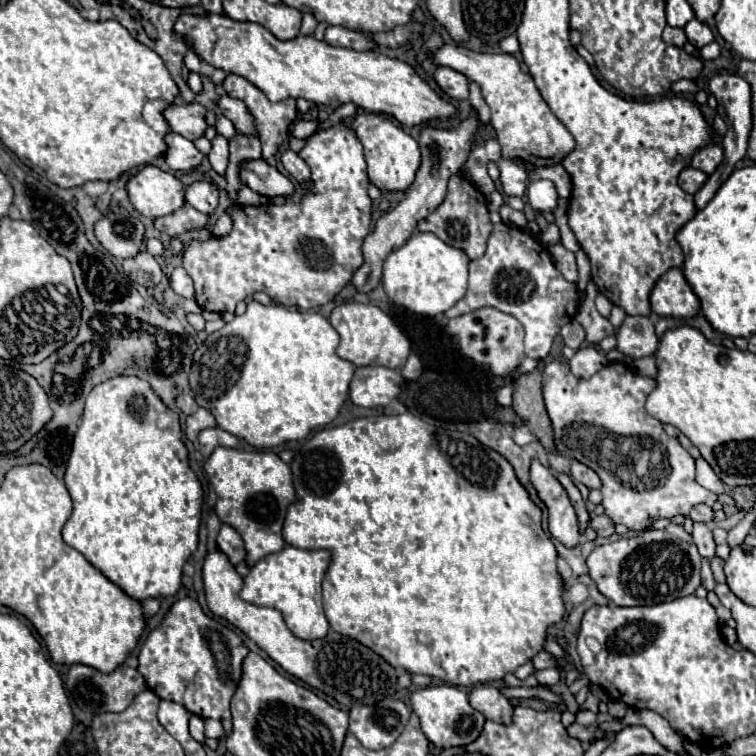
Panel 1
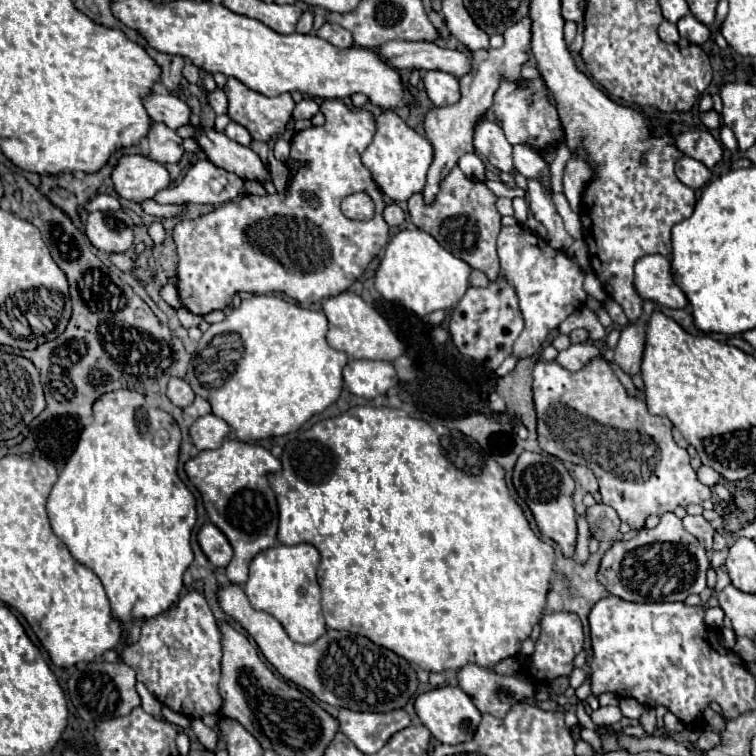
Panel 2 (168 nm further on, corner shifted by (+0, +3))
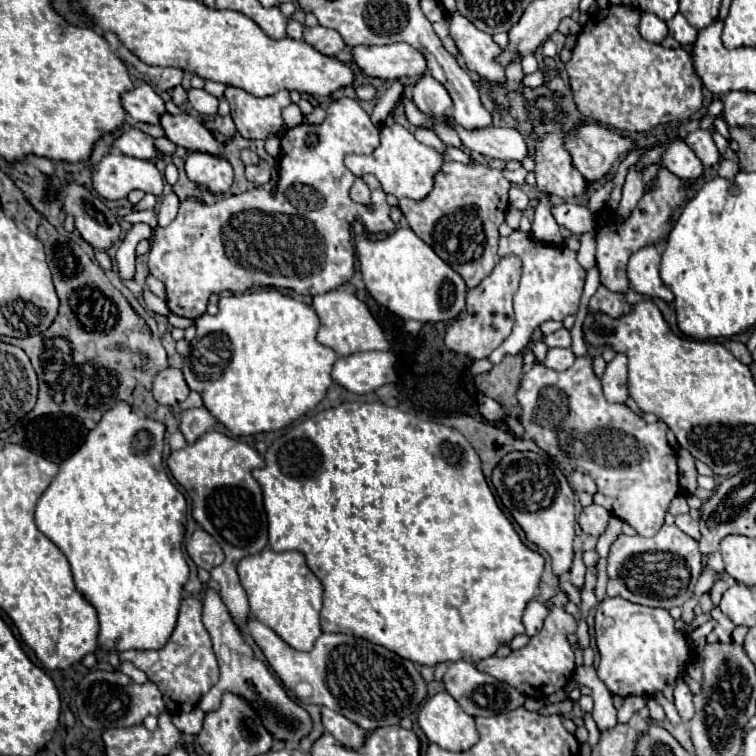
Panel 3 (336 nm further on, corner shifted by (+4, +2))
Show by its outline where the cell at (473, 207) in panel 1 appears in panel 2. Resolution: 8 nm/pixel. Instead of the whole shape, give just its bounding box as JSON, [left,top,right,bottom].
[409,166,501,280]

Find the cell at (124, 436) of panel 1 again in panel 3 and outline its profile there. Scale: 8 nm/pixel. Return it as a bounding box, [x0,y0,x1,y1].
[35,401,189,649]

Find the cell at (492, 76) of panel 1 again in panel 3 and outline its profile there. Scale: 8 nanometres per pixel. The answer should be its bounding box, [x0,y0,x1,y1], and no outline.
[353,43,427,81]

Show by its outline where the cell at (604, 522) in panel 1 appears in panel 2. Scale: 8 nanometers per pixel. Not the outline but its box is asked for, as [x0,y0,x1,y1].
[585,504,619,540]

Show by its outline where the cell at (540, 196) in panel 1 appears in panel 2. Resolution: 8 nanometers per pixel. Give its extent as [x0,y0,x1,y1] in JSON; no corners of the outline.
[513,144,547,180]

